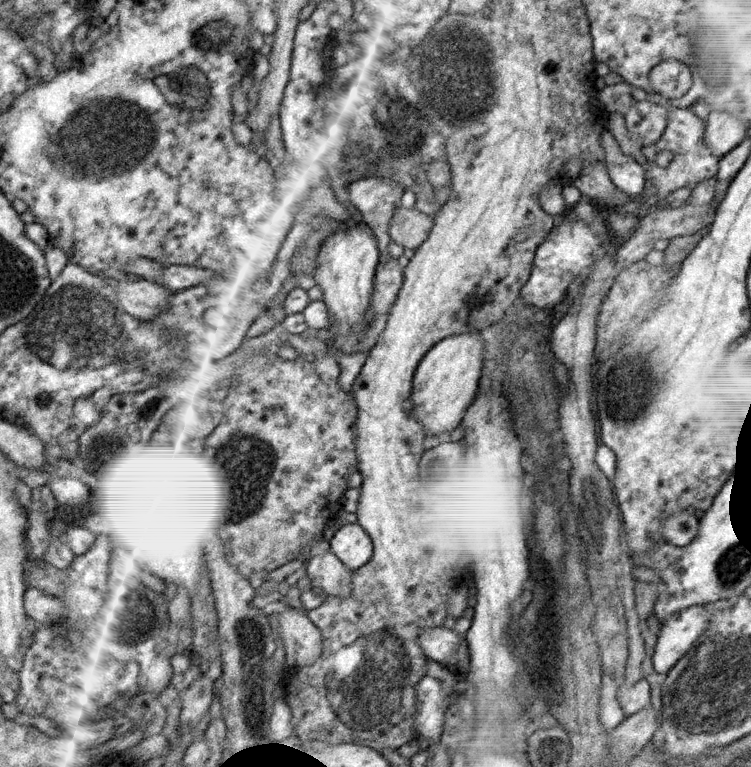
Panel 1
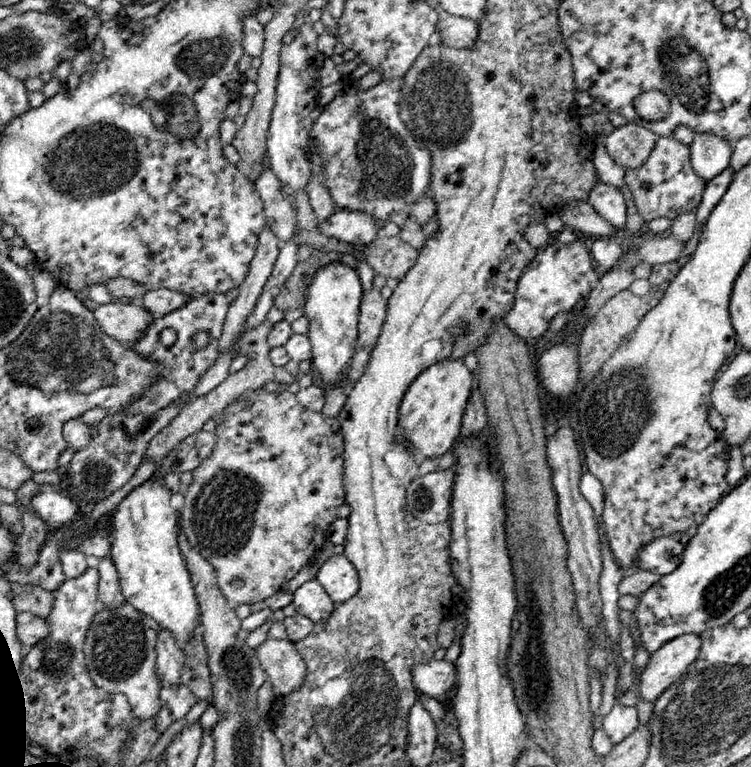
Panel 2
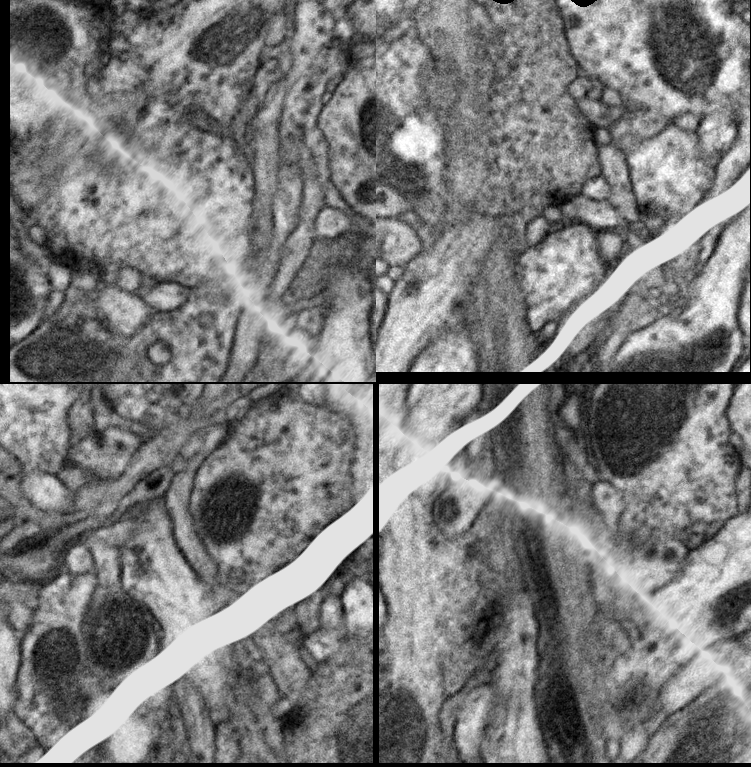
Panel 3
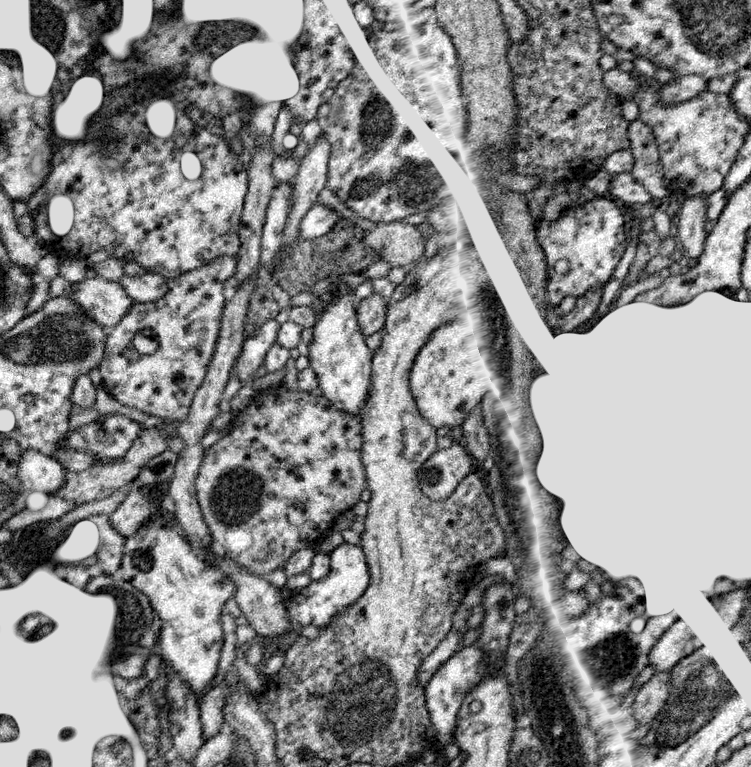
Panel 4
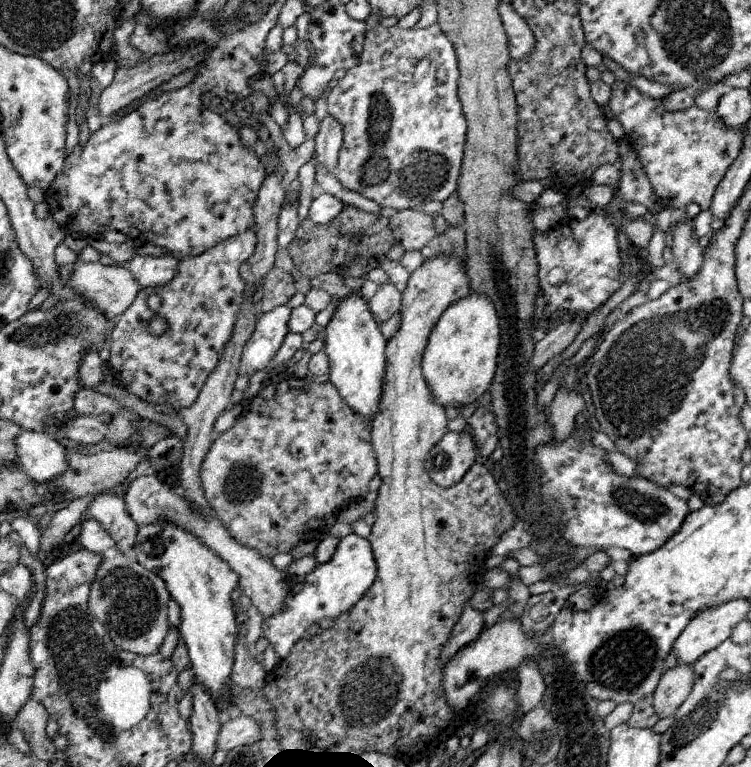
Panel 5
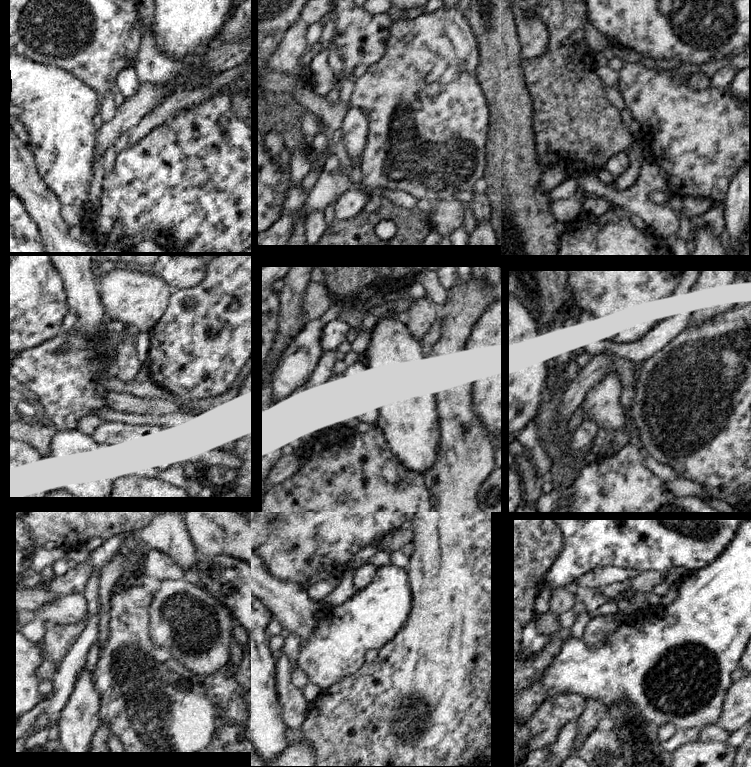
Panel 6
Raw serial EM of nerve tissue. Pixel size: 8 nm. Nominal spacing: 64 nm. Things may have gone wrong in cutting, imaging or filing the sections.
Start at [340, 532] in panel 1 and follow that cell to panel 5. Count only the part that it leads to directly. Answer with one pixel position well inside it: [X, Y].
[333, 588]

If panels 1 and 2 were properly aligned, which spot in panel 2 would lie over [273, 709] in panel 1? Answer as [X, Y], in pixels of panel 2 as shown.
[261, 741]

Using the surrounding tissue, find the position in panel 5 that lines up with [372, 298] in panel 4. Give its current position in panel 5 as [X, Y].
[387, 282]

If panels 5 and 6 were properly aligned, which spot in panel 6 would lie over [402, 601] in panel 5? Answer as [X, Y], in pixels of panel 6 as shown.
[438, 627]

